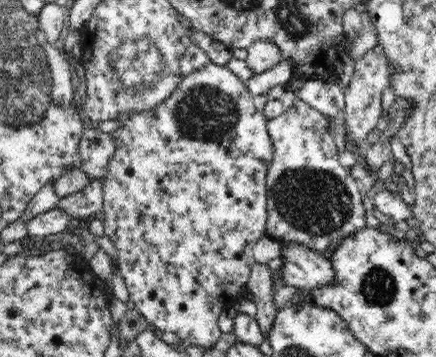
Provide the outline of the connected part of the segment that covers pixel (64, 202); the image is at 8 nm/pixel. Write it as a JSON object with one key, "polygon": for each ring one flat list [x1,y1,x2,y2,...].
{"polygon":[[102,179,92,180,78,193,68,197,60,197,56,208,70,214,74,218,86,218,103,211,104,192,102,192]]}

